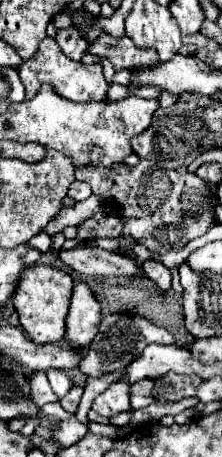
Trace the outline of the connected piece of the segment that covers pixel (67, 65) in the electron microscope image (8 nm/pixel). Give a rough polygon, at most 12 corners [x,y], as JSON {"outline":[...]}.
{"outline":[[46,37],[18,67],[32,99],[44,83],[70,101],[102,101],[100,63],[68,59]]}

